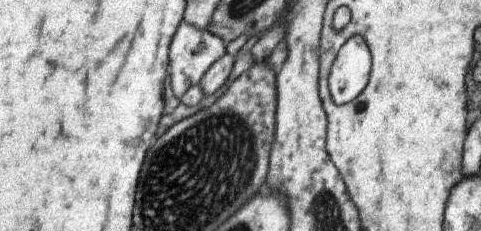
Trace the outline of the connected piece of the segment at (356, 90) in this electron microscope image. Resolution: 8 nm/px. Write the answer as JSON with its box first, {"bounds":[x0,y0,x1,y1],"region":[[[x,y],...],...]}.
{"bounds":[327,34,370,104],"region":[[[353,34],[341,44],[329,70],[327,86],[333,103],[344,104],[357,97],[367,85],[370,72],[370,51],[359,34]]]}

